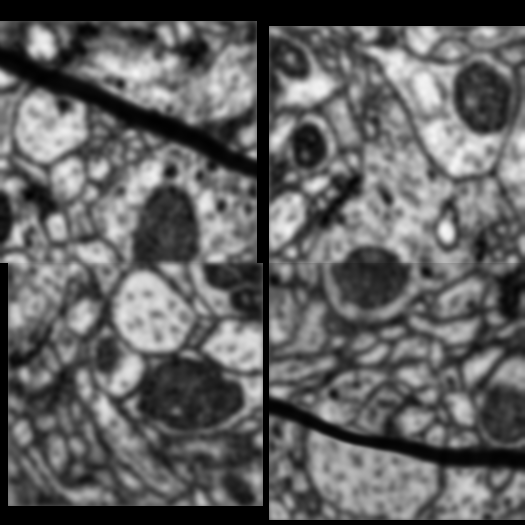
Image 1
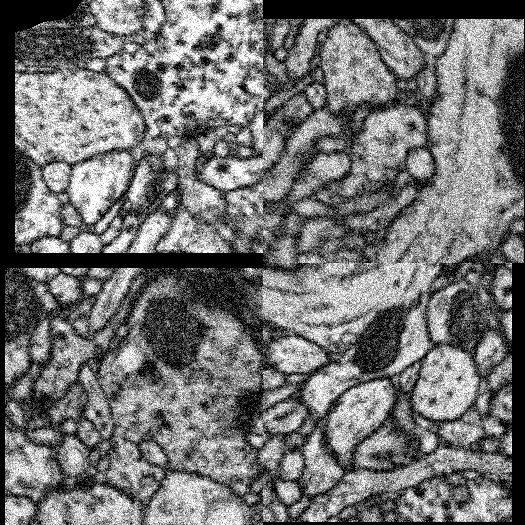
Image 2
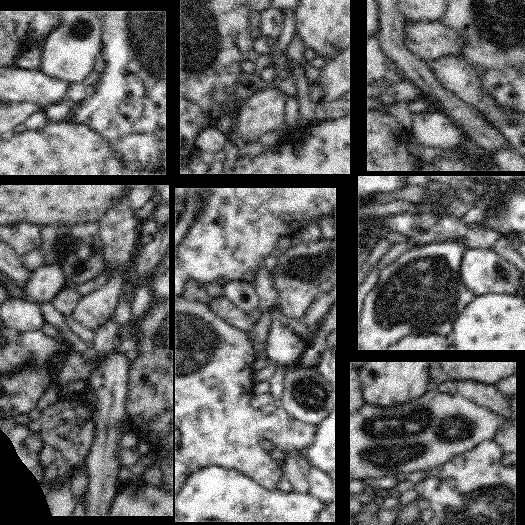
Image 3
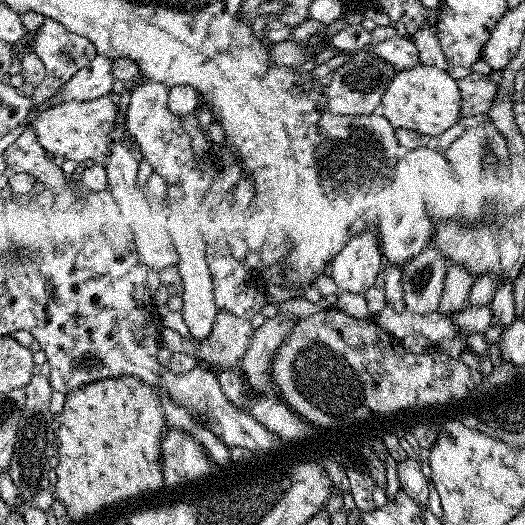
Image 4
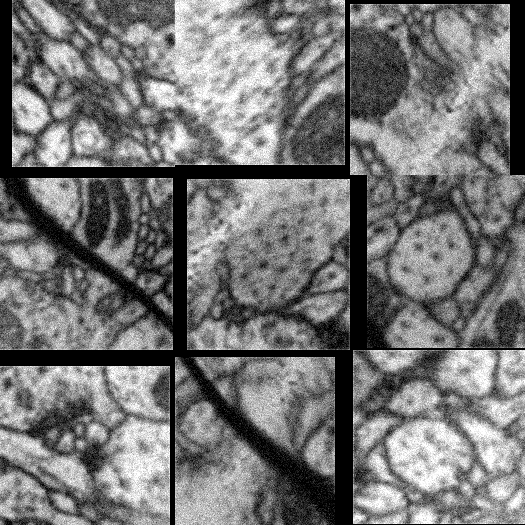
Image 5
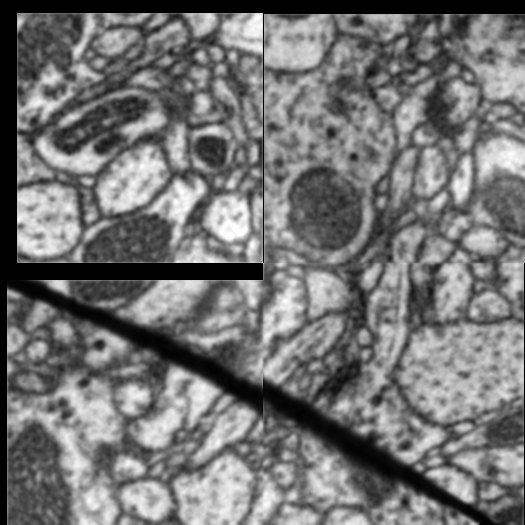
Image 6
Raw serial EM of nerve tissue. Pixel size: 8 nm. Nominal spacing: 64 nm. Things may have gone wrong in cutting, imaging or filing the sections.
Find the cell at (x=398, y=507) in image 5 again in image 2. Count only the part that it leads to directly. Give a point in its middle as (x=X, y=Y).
(x=298, y=63)

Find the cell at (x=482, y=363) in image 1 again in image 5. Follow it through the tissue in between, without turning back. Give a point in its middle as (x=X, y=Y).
(x=90, y=137)

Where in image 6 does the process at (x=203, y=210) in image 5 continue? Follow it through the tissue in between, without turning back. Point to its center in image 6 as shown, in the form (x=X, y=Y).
(x=515, y=465)

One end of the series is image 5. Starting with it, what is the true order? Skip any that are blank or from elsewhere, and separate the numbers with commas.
5, 3, 1, 6, 4, 2

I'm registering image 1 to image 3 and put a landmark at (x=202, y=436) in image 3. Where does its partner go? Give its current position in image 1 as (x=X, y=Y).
(x=422, y=199)

